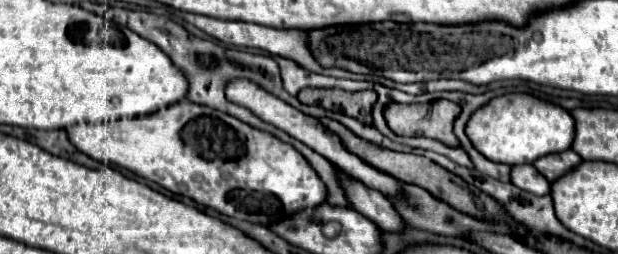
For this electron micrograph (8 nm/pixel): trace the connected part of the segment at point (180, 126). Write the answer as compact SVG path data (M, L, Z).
M187 100L167 106L167 110L159 110L159 114L149 114L143 118L121 118L115 122L71 126L67 134L71 134L71 142L79 146L79 152L87 154L89 158L121 166L173 194L181 194L197 204L209 206L219 214L263 226L279 222L297 210L317 206L325 202L327 196L327 190L315 170L291 144L285 144L267 132L255 130L253 126L247 126L229 114Z

